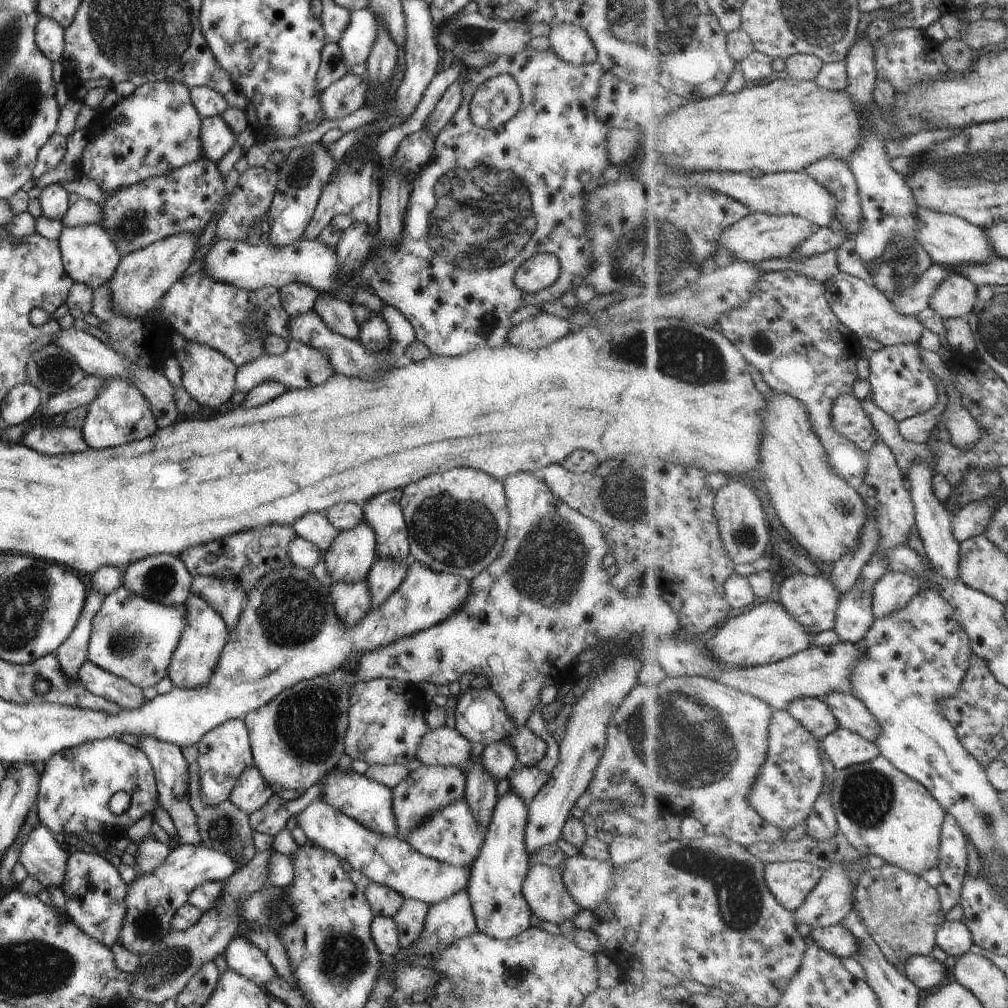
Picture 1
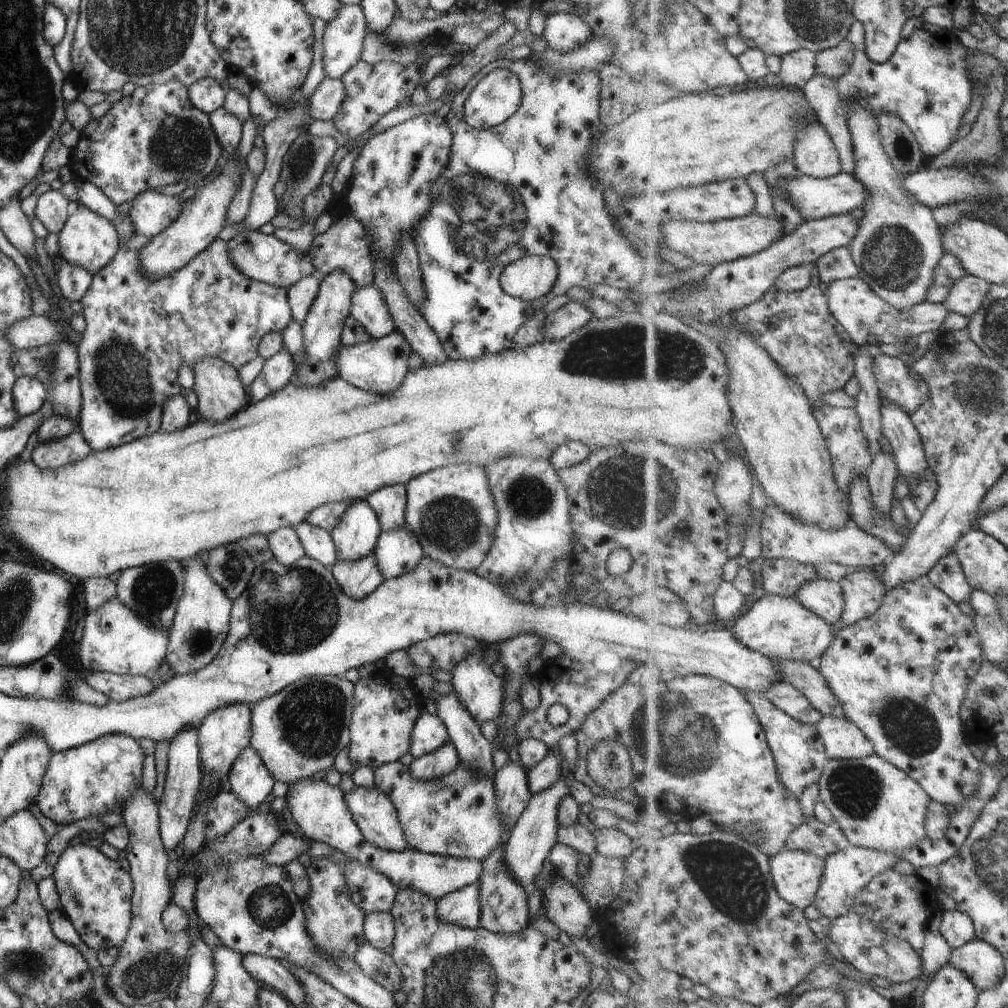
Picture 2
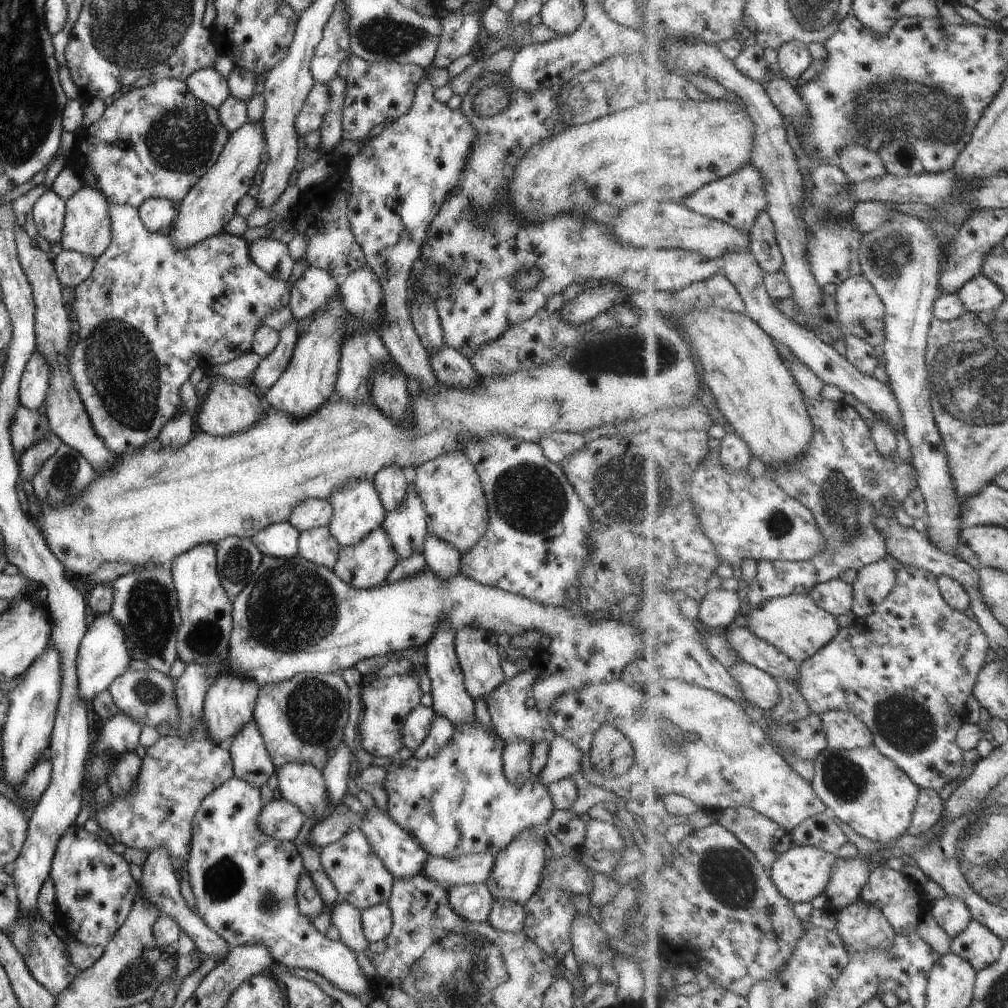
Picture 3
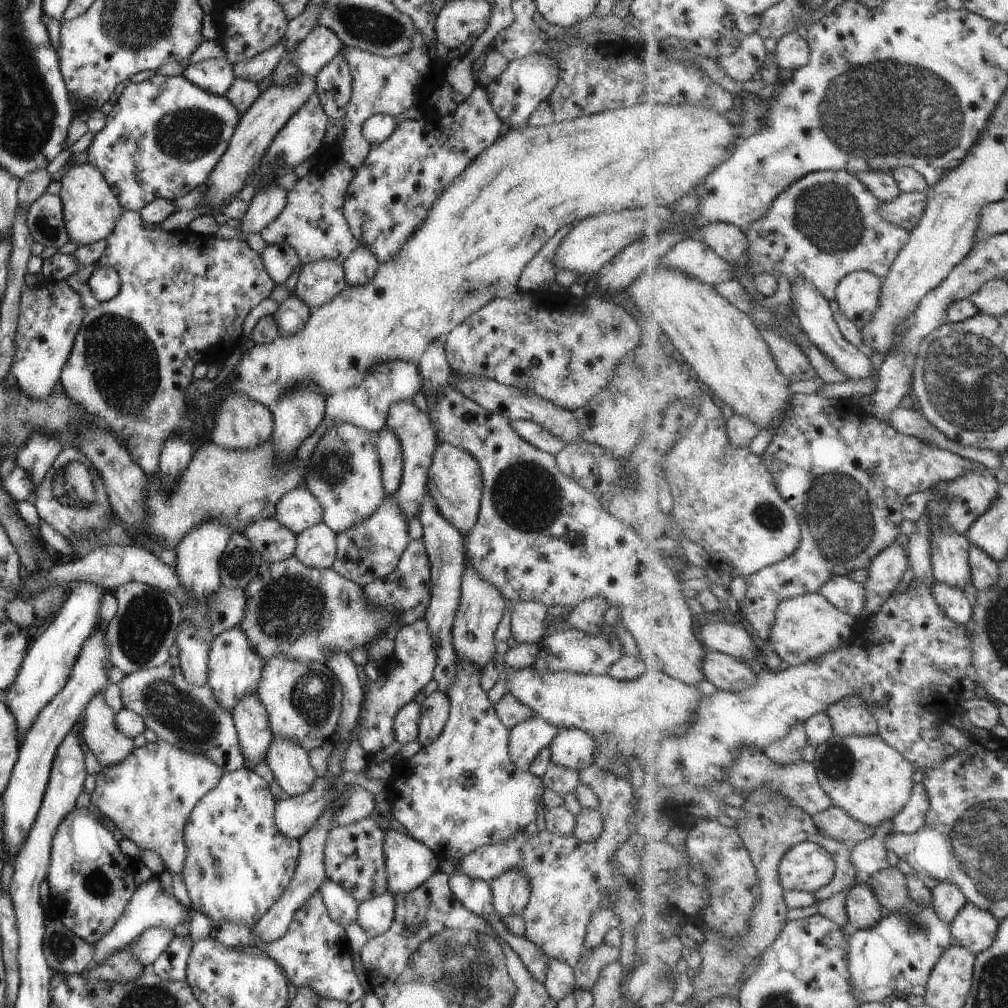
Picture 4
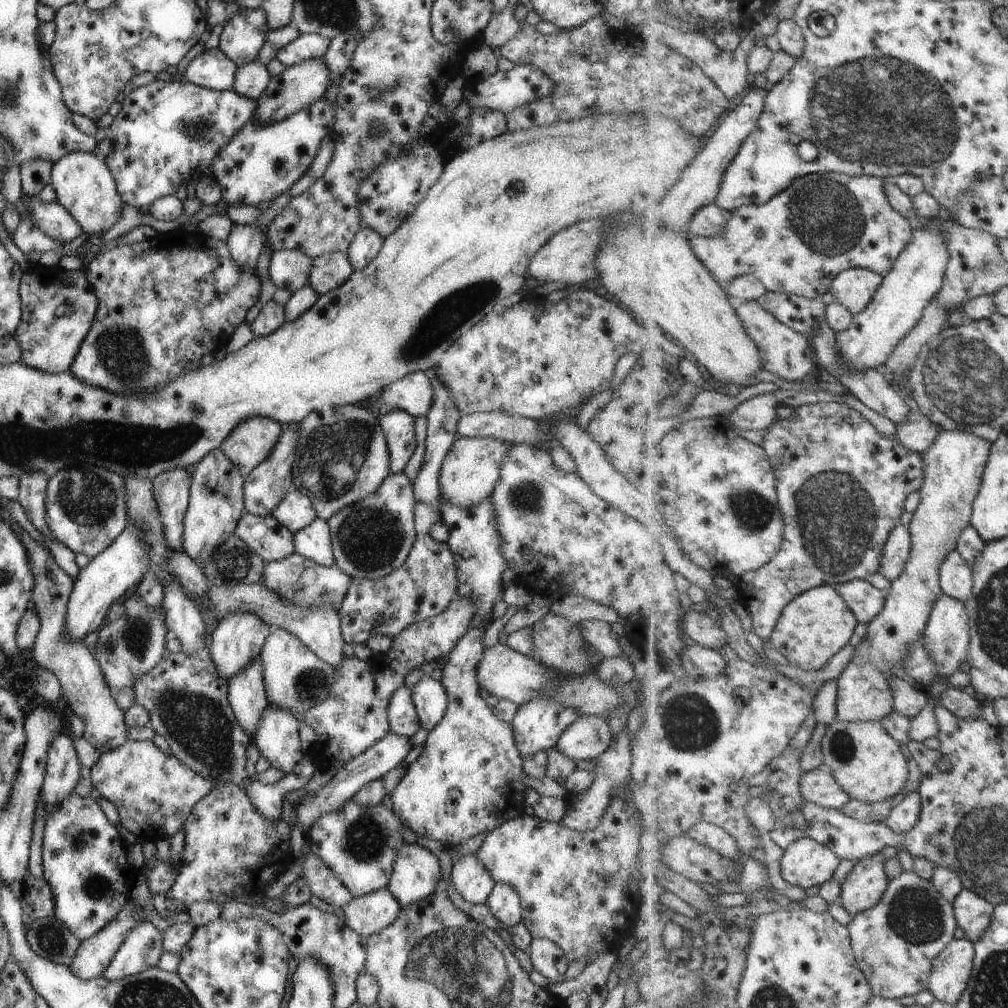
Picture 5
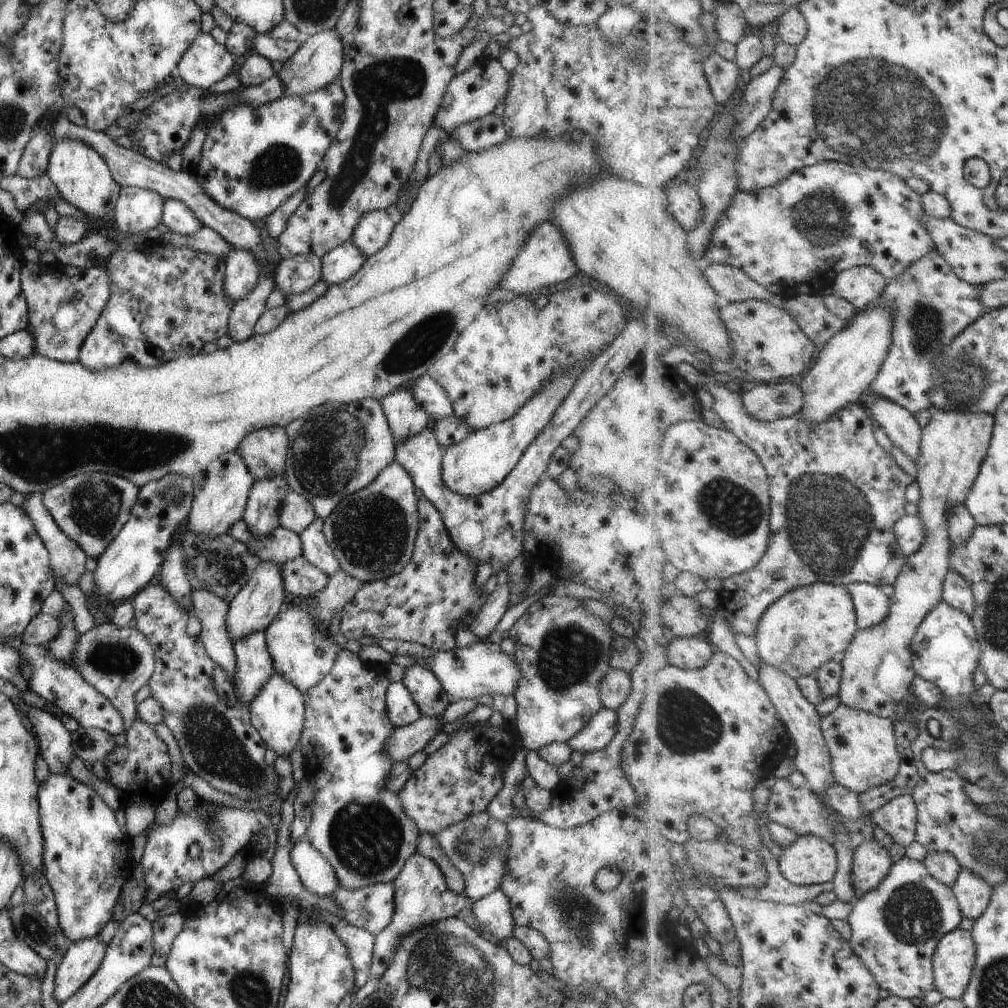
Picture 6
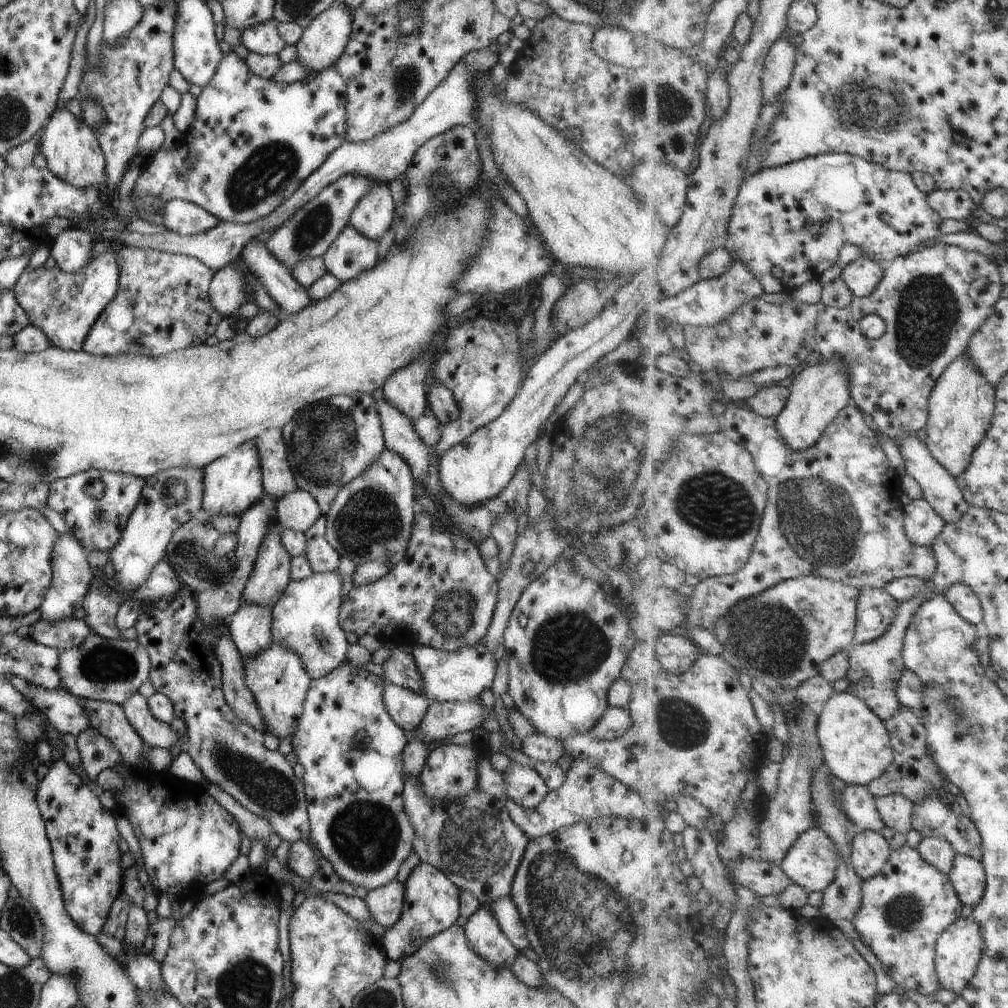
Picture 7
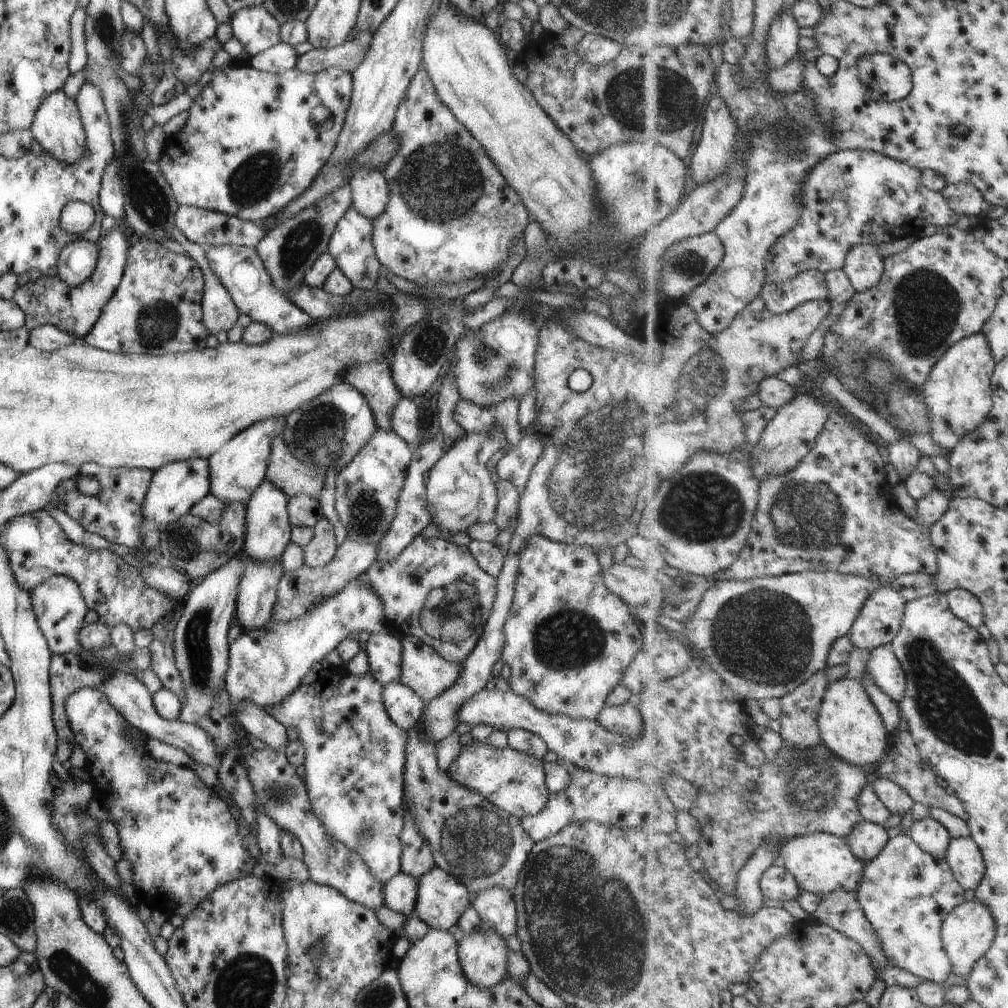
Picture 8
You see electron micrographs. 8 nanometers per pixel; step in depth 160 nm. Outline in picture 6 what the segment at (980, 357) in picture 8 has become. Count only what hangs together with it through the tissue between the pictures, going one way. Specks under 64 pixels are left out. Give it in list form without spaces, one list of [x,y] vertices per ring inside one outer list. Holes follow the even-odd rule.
[[[934,405],[931,410],[931,418],[923,430],[923,442],[921,456],[915,467],[919,470],[917,482],[921,488],[921,501],[918,503],[918,514],[923,518],[925,526],[925,542],[919,552],[908,557],[907,566],[904,567],[901,576],[895,582],[895,594],[891,598],[891,610],[889,617],[879,626],[873,626],[871,630],[859,630],[853,638],[852,645],[844,653],[842,660],[843,674],[840,685],[839,700],[845,706],[853,706],[859,710],[875,714],[876,716],[893,719],[897,705],[903,702],[903,698],[910,692],[913,680],[916,678],[916,670],[912,662],[912,643],[916,638],[917,630],[930,613],[943,601],[944,584],[947,574],[950,572],[949,558],[951,558],[952,540],[949,536],[949,514],[953,506],[963,506],[977,476],[981,474],[981,464],[985,461],[988,448],[992,445],[994,434],[995,416],[983,414],[983,412],[971,412],[971,410],[941,410]]]

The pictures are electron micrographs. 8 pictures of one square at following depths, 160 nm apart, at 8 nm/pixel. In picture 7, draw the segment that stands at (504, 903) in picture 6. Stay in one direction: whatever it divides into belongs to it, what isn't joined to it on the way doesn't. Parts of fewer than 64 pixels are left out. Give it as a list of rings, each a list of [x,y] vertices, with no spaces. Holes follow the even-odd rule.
[[[479,905],[462,926],[467,944],[481,958],[496,967],[509,967],[517,954],[516,948],[501,932],[489,905]]]

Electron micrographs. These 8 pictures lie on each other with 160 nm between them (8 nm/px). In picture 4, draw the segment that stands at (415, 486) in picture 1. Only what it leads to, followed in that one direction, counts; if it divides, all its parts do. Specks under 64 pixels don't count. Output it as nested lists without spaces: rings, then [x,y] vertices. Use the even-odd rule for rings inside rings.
[[[436,443],[426,472],[426,492],[433,506],[449,526],[466,535],[475,524],[480,509],[482,472],[476,459],[447,443]]]

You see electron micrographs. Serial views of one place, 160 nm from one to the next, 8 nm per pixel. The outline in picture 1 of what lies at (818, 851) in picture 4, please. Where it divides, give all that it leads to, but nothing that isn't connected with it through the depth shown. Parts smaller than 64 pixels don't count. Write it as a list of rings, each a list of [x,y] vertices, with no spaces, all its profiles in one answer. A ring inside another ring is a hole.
[[[805,861],[766,864],[769,890],[787,910],[795,912],[820,884],[824,871]]]

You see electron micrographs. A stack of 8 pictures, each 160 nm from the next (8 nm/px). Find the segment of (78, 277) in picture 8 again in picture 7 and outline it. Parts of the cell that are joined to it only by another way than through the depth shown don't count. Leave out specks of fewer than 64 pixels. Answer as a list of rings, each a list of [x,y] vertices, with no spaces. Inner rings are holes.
[[[76,226],[60,231],[48,244],[49,256],[57,267],[66,274],[81,268],[89,262],[95,235],[89,229],[83,230]]]

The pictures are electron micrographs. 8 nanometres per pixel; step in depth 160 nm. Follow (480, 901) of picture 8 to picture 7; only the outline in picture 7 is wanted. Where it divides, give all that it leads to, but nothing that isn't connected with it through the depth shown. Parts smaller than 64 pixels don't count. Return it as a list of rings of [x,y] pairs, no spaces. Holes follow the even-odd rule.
[[[501,897],[487,905],[490,906],[490,911],[497,919],[501,932],[509,939],[517,952],[529,947],[527,937],[525,937],[525,925],[512,900],[509,897]]]

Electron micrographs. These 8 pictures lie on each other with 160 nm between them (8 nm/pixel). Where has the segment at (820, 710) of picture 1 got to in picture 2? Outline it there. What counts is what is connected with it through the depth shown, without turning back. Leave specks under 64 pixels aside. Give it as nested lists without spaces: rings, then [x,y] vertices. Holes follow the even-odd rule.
[[[781,681],[763,693],[775,706],[808,725],[817,725],[824,714],[817,710],[791,683]]]

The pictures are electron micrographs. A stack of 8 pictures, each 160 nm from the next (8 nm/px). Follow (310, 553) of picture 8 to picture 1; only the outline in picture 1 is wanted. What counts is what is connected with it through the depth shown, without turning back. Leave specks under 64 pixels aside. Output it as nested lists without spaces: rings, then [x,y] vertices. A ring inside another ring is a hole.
[[[307,511],[292,522],[294,533],[314,544],[320,551],[328,550],[333,539],[339,534],[326,517],[325,511]]]

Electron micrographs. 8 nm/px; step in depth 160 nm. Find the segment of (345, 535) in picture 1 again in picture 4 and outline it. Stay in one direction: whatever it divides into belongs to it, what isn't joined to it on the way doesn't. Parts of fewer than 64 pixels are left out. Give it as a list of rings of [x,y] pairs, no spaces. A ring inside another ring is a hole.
[[[341,423],[327,429],[317,442],[307,444],[308,457],[300,457],[296,463],[306,468],[301,484],[321,505],[322,522],[334,533],[351,529],[364,521],[383,502],[380,464],[376,455],[376,431],[369,432],[351,423]]]

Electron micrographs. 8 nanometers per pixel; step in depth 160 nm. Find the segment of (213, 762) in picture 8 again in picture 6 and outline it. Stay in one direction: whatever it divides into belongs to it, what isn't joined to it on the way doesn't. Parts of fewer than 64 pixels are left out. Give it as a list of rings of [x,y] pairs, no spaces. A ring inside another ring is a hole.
[[[136,716],[133,724],[125,733],[125,746],[115,747],[103,764],[107,769],[104,782],[117,788],[119,800],[123,805],[131,802],[144,802],[156,805],[161,802],[165,792],[170,788],[170,760],[163,740],[157,736],[156,727],[146,724]]]

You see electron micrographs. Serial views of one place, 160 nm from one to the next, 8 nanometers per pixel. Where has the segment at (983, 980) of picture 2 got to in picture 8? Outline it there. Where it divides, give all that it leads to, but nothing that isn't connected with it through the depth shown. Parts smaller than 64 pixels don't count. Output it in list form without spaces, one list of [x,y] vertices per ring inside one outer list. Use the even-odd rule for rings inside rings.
[[[972,836],[952,838],[945,859],[952,868],[955,880],[960,882],[965,890],[975,891],[984,880],[984,854]]]

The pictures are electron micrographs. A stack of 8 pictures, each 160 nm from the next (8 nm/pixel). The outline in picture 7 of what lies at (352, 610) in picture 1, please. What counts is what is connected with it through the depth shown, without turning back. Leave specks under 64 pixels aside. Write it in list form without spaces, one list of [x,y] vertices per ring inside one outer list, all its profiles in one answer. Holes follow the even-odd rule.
[[[383,449],[363,474],[342,486],[333,497],[325,514],[325,540],[355,566],[375,559],[386,559],[389,565],[397,564],[404,556],[417,511],[414,504],[414,480],[409,465],[393,451]]]

